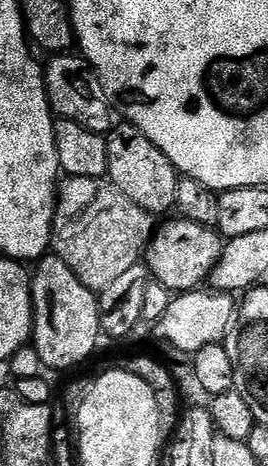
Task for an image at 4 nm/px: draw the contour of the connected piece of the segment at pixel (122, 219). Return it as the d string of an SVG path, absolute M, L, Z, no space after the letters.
M65 177L59 183L50 250L86 288L97 292L110 288L118 276L141 265L153 233L153 215L138 208L134 200L126 200L126 196L104 178Z

